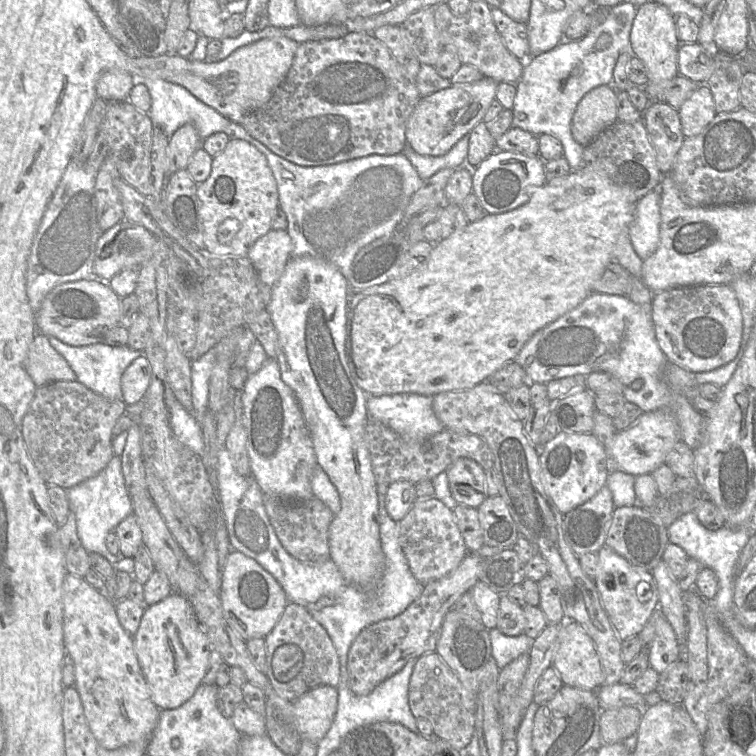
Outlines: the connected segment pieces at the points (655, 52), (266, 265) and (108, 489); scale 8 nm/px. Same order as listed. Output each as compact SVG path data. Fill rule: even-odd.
M648 2L637 7L630 34L630 51L639 58L647 71L648 82L644 92L652 102L663 102L665 81L678 75L678 49L680 42L677 38L675 16L662 4Z
M270 230L251 247L247 258L263 283L272 287L292 255L292 240L286 230Z
M114 455L107 466L97 475L67 490L70 510L75 514L77 535L88 553L103 556L111 565L121 555L112 555L105 544L106 536L127 516L133 514L133 505L124 483L121 458Z

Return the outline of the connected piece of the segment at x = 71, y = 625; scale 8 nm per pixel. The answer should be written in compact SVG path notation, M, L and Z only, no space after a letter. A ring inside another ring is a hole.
M67 573L62 584L63 635L67 656L75 668L75 688L84 708L88 725L98 743L114 750L140 740L151 741L160 710L152 700L149 685L136 657L133 638L120 625L115 606L108 597L90 586L84 578Z

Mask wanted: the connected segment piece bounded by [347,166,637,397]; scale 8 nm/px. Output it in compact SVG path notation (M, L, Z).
M583 166L532 190L524 205L501 214L487 214L479 221L469 222L463 230L449 238L433 243L434 247L428 259L408 275L361 290L350 290L347 360L357 385L367 395L373 396L415 393L432 397L446 391L468 390L485 381L505 364L514 362L523 346L537 331L579 306L592 293L592 286L601 278L607 265L614 260L616 242L621 233L628 231L635 216L636 203L605 173Z

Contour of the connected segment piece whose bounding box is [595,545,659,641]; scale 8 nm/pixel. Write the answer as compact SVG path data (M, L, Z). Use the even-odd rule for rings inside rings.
M606 545L598 551L597 555L599 557L599 570L595 584L602 605L621 641L637 636L643 630L654 610L658 609L659 595L653 574L651 571L631 565ZM641 582L650 585L651 594L649 599L645 601L640 601L637 596L637 586Z

